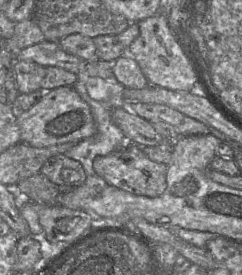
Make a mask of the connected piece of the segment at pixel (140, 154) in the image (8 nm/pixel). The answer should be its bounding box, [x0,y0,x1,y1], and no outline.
[93,140,167,198]

